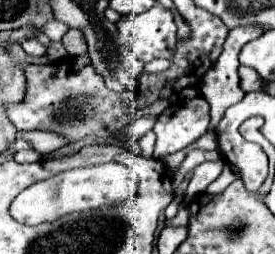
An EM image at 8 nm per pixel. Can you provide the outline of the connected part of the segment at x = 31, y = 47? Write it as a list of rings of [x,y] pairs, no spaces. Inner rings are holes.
[[[29,38],[29,40],[25,40],[23,44],[23,50],[27,52],[27,54],[31,54],[31,56],[43,56],[45,52],[47,52],[47,46],[43,46],[39,40],[35,40],[35,38]]]

